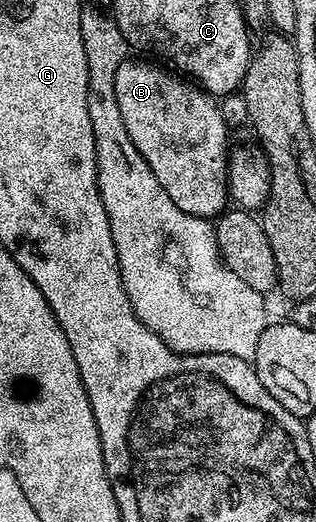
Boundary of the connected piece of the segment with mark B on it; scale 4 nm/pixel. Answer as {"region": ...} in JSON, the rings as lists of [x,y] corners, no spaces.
{"region":[[[126,58],[115,74],[115,98],[119,102],[119,114],[123,114],[123,124],[127,126],[127,134],[131,134],[131,142],[135,142],[135,150],[143,154],[147,166],[151,166],[151,174],[159,178],[159,186],[167,190],[167,198],[171,198],[171,202],[175,202],[179,210],[192,216],[206,218],[220,216],[226,211],[231,200],[229,194],[229,149],[231,147],[229,135],[231,132],[221,113],[220,103],[196,83],[148,59],[133,59]]]}

